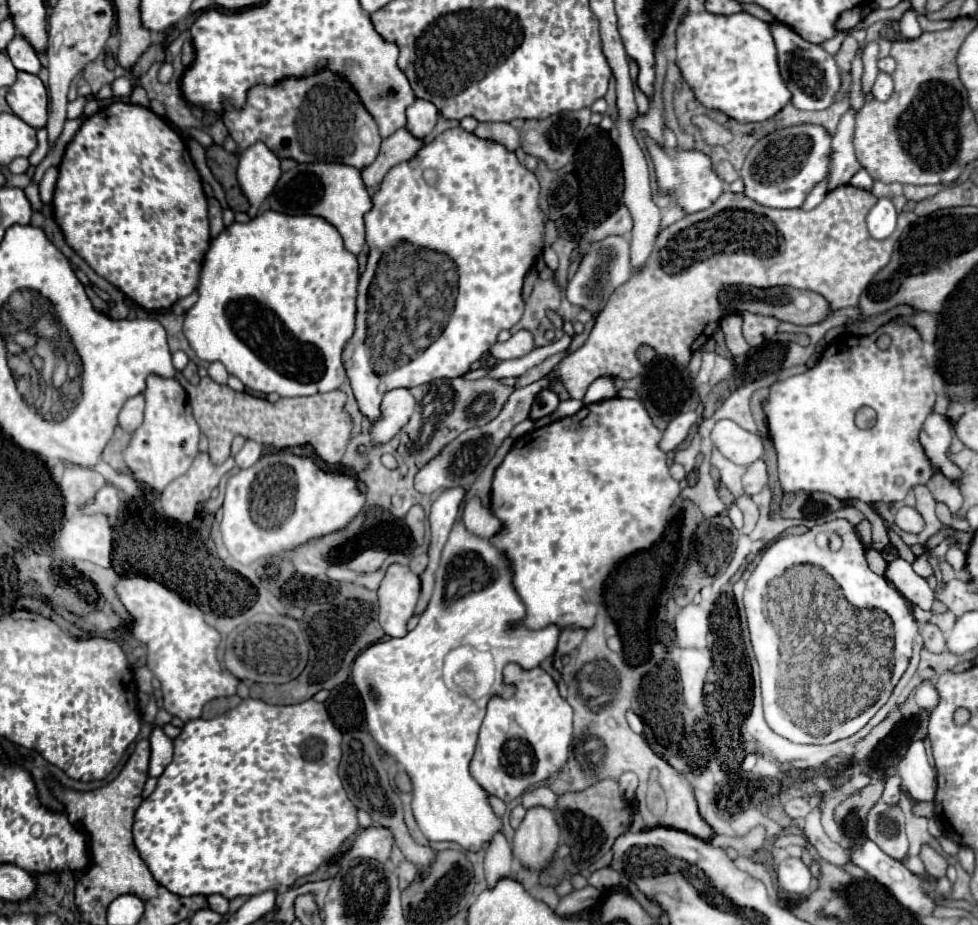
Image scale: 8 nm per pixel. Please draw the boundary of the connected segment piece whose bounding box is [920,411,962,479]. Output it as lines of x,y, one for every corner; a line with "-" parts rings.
932,411
928,415
928,419
924,421
924,425
922,425
920,445
924,447
924,451
930,457
930,461
936,467
940,467
940,471
948,479
960,479
962,477
960,469
948,459
950,439
952,439
952,425
950,425
950,421
944,415

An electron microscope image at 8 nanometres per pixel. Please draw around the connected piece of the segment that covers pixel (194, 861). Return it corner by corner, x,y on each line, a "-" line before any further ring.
242,699
240,705
230,709
228,713
214,717
214,719
194,719
188,721
182,729
182,733
174,739
174,759
158,779
156,791
142,801
142,805
136,811
134,819
134,843
148,865
152,877
166,887
168,891
188,897
188,895
224,895
226,899
234,897
250,897
256,893
262,893
266,889
288,889
294,885
296,879
314,873
330,855
334,855
340,845
348,839
352,839
358,831
358,819
356,819
356,807
348,799
342,781
338,777
338,765
340,765
340,741
342,733
338,727
334,727
326,707
322,703
316,703
314,699
308,699
298,705
268,705
258,699

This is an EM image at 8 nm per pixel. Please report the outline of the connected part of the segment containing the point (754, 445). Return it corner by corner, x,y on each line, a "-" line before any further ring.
730,419
716,421
716,425
710,433
710,439
712,439
714,447
724,457
734,461
736,465
748,467
764,455
764,445
762,445
760,435
742,429
740,425
736,425

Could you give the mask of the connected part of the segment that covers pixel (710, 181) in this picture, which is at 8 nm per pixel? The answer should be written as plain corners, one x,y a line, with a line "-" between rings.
642,135
642,137
648,145
648,151
650,151
650,157
652,157
652,163
654,163
658,191
662,195
674,195
676,205
684,213
696,213
696,211
708,209
724,193
724,181
718,179
710,155
706,155
704,151
698,151
698,149
668,151
664,147
658,147
658,143
654,139
648,139
648,135

